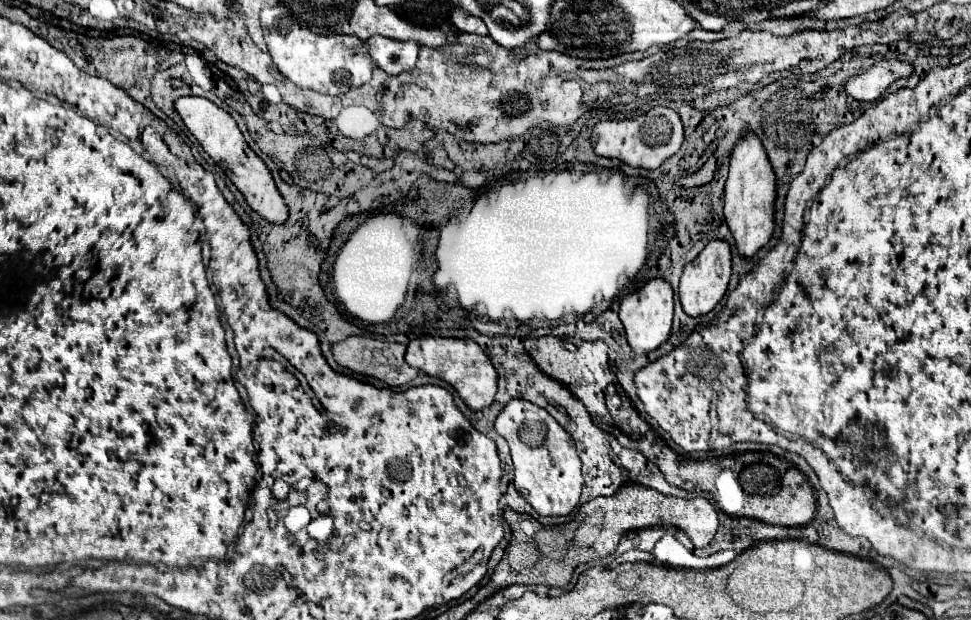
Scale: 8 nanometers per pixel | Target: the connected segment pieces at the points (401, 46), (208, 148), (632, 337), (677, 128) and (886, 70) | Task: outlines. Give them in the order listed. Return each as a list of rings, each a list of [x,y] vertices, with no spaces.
[[[372,35],[368,41],[368,53],[374,59],[376,67],[384,69],[388,75],[398,75],[410,71],[418,59],[416,41],[398,41],[382,35]]]
[[[192,95],[178,97],[174,101],[174,109],[180,115],[180,119],[184,121],[184,125],[188,127],[188,131],[198,139],[198,143],[202,145],[202,149],[226,171],[226,175],[230,177],[230,181],[244,195],[246,203],[262,219],[266,219],[270,223],[282,223],[288,217],[288,207],[286,207],[282,195],[278,193],[268,167],[248,147],[248,143],[246,143],[244,135],[240,133],[240,129],[236,127],[234,119],[224,109],[220,109],[218,105],[214,105],[212,101],[208,101],[204,97],[192,97]]]
[[[654,277],[646,281],[638,291],[628,293],[620,303],[620,321],[624,323],[626,337],[634,353],[642,355],[646,351],[654,351],[662,343],[668,341],[672,331],[672,313],[674,313],[674,301],[672,301],[672,287],[666,279]]]
[[[654,107],[644,115],[626,121],[600,121],[592,129],[592,149],[600,157],[620,159],[630,167],[658,169],[668,157],[672,157],[684,141],[682,119],[668,107]]]
[[[878,61],[860,75],[850,77],[842,89],[850,99],[858,101],[876,101],[882,97],[882,93],[902,77],[910,77],[914,73],[914,65],[908,61]]]

